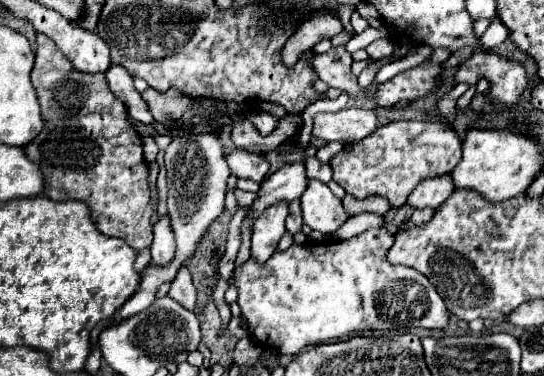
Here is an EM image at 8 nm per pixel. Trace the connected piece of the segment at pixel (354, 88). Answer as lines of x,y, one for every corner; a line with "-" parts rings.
344,46
330,48
326,54
310,56
310,66
320,80
324,80
332,88
346,90
350,98
356,98
362,96
364,90
358,88
356,78
350,72
350,64
352,64
352,56
344,50

